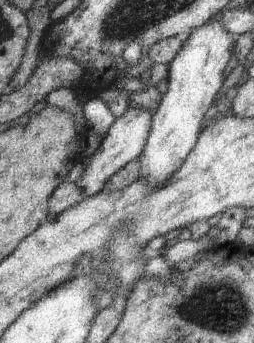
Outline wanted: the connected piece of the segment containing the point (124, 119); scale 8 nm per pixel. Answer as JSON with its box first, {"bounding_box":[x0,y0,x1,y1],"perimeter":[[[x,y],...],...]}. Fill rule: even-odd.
{"bounding_box":[77,106,153,197],"perimeter":[[[125,106],[125,114],[117,119],[77,182],[87,197],[98,195],[107,189],[112,178],[144,152],[144,146],[151,132],[152,120],[153,116],[149,111],[139,107]]]}

